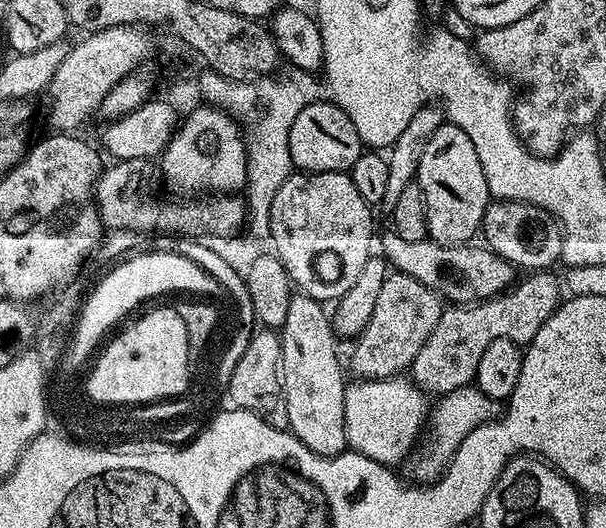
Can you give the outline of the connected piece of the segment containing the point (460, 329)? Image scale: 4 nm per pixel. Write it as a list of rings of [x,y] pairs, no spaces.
[[[532,272],[524,277],[489,302],[477,302],[474,306],[452,304],[444,309],[438,324],[434,324],[434,332],[430,332],[410,367],[411,381],[419,390],[428,396],[443,396],[463,386],[472,386],[482,352],[486,352],[494,340],[505,338],[517,344],[527,344],[538,336],[538,328],[550,320],[562,301],[560,282],[552,272]]]

